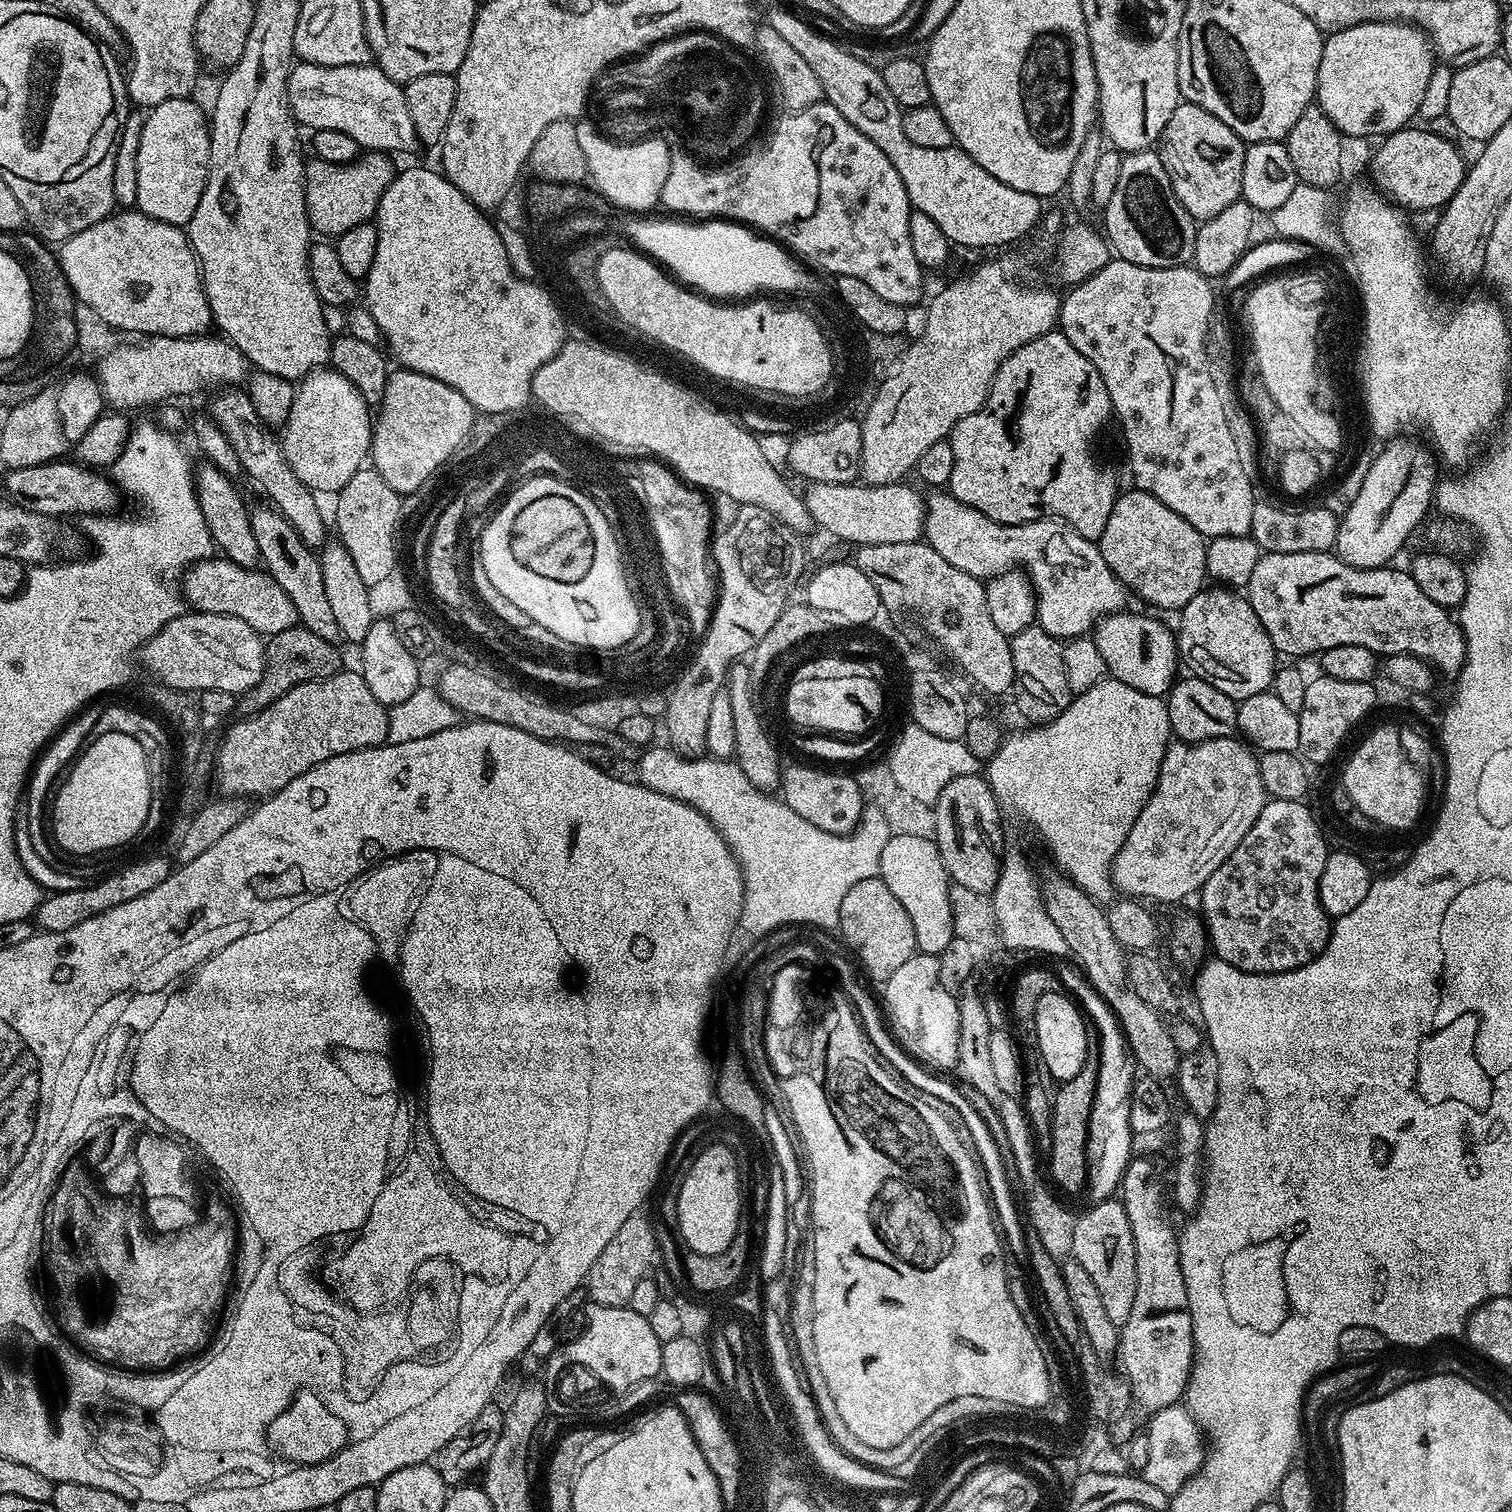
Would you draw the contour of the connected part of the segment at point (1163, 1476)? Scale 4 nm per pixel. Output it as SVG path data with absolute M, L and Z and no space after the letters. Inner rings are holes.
M1171 1404L1166 1406L1166 1410L1151 1413L1149 1420L1152 1421L1146 1428L1146 1434L1150 1438L1150 1450L1146 1457L1146 1466L1142 1470L1143 1478L1153 1486L1158 1486L1158 1490L1174 1494L1204 1464L1206 1448L1202 1443L1202 1433L1197 1428L1192 1413L1180 1404Z

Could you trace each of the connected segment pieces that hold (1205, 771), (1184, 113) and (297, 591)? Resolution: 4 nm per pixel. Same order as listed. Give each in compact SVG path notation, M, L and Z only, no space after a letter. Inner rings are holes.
M1231 735L1190 745L1169 743L1154 790L1138 818L1134 818L1134 826L1130 826L1126 842L1122 842L1122 850L1118 850L1112 859L1110 875L1115 891L1128 898L1161 900L1164 904L1184 900L1187 896L1195 897L1206 878L1210 878L1210 874L1214 874L1230 854L1234 854L1234 846L1246 838L1246 830L1254 826L1265 803L1266 793L1262 774L1258 774L1257 753L1243 739Z
M1182 102L1174 114L1170 114L1170 122L1166 122L1158 141L1160 161L1166 166L1178 202L1186 206L1193 220L1203 222L1214 218L1214 214L1226 210L1230 202L1241 199L1245 147L1245 141L1234 134L1226 122L1214 118L1214 114L1202 110L1202 106Z
M253 507L249 515L250 530L254 534L254 542L258 542L263 571L272 576L278 586L282 586L282 590L294 604L297 621L302 627L318 634L318 638L326 638L326 642L336 644L341 639L341 634L338 622L330 611L330 602L326 599L326 586L322 586L322 570L317 553L307 548L290 522L286 522L275 508L264 507Z

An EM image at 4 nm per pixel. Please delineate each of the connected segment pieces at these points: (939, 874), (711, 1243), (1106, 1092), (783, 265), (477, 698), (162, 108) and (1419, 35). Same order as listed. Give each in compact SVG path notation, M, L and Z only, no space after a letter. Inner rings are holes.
M907 834L892 835L882 849L879 877L886 882L886 886L890 886L894 898L902 902L906 914L910 914L917 949L931 956L939 956L946 946L950 946L954 922L950 904L952 884L936 841Z
M709 1143L702 1154L695 1159L690 1172L686 1174L680 1191L677 1192L677 1212L680 1223L678 1236L684 1239L684 1248L698 1254L722 1254L730 1242L734 1242L734 1234L741 1231L740 1224L740 1191L739 1166L736 1155L722 1143Z
M1067 963L1061 968L1055 969L1061 989L1074 997L1085 1017L1091 1021L1100 1035L1098 1086L1094 1094L1094 1106L1088 1127L1088 1182L1086 1185L1087 1195L1092 1195L1091 1199L1099 1202L1117 1195L1119 1186L1124 1180L1126 1166L1134 1159L1134 1151L1132 1152L1134 1135L1130 1126L1134 1061L1132 1053L1128 1051L1128 1043L1124 1041L1124 1032L1120 1028L1120 1023L1116 1021L1116 1016L1109 1010L1108 1004L1094 991L1088 982L1088 977L1080 971L1079 967L1075 963ZM1094 1144L1098 1148L1098 1152L1096 1152L1098 1158L1094 1156Z
M634 216L628 219L630 221L622 229L625 239L697 293L712 298L748 298L753 294L768 294L764 292L792 294L794 289L804 288L814 277L791 251L785 250L777 241L757 234L751 227L736 222L648 219L652 218Z
M449 663L448 669L440 676L438 691L441 698L450 702L457 713L477 720L498 722L499 725L514 726L515 729L526 731L539 740L550 740L572 746L602 746L606 751L622 760L624 764L634 764L634 745L628 738L623 738L619 729L598 728L587 717L580 718L576 712L568 708L555 708L552 704L543 704L540 700L531 700L524 692L516 688L508 688L507 683L500 683L472 670L469 666Z
M191 97L167 99L144 119L138 150L136 208L156 221L185 227L201 202L209 176L211 127L207 113Z
M1395 20L1355 24L1325 39L1315 103L1345 137L1390 136L1417 119L1433 67L1434 49L1419 28Z

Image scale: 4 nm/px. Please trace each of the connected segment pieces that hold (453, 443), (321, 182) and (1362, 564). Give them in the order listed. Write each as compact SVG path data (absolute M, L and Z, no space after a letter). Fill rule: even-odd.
M407 370L389 371L378 411L372 429L370 464L390 490L401 494L418 490L420 480L444 456L454 455L463 446L478 415L454 386Z
M365 151L348 164L331 164L312 158L304 165L304 201L308 222L313 233L324 238L335 238L354 230L354 226L367 224L375 217L376 207L385 190L390 186L394 167L383 152Z
M1400 442L1385 443L1381 447L1384 449L1375 453L1375 460L1366 470L1366 478L1363 479L1358 498L1350 502L1350 508L1339 517L1340 529L1336 535L1334 552L1342 562L1355 568L1382 568L1391 565L1392 559L1403 550L1404 543L1412 536L1412 531L1423 522L1428 508L1430 512L1434 504L1434 493L1438 483L1437 457L1429 447L1418 448L1414 444L1396 443Z

